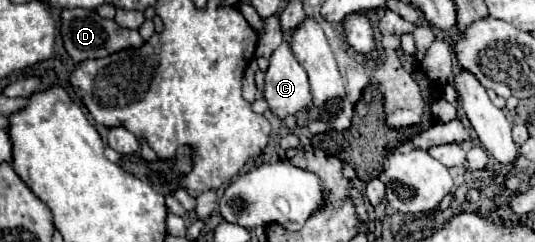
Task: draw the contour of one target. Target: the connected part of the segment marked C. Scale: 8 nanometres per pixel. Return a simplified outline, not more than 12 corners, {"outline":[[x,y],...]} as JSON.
{"outline":[[287,40],[269,56],[263,96],[277,118],[311,104]]}

